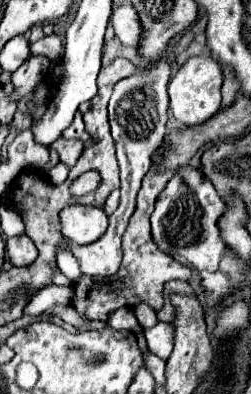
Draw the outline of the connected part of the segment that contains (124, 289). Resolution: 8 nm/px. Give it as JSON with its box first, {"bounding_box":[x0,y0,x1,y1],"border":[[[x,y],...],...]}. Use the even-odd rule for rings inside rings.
{"bounding_box":[71,146,191,322],"border":[[[159,146],[157,152],[153,154],[151,170],[143,178],[143,186],[137,196],[137,208],[129,220],[127,230],[123,232],[123,262],[121,262],[119,272],[115,276],[111,276],[109,280],[81,276],[73,284],[71,304],[79,316],[83,316],[87,320],[107,322],[111,312],[115,312],[119,308],[133,308],[139,302],[145,302],[153,310],[159,310],[163,306],[163,284],[169,280],[189,280],[191,278],[191,270],[187,266],[183,266],[181,262],[173,260],[169,254],[161,252],[151,236],[149,216],[153,212],[153,204],[155,204],[157,196],[163,192],[165,184],[173,178],[173,172],[175,170],[161,172],[161,146]]]}

